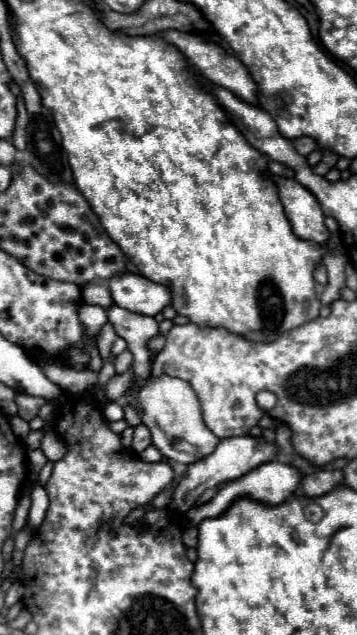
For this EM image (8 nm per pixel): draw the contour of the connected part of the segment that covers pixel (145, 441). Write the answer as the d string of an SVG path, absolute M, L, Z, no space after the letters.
M139 424L135 428L135 436L133 436L133 450L135 452L143 452L147 446L151 446L151 432L147 432L147 428L143 428L143 424Z

